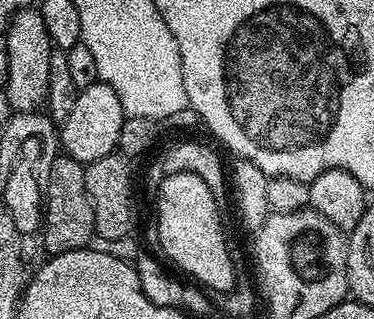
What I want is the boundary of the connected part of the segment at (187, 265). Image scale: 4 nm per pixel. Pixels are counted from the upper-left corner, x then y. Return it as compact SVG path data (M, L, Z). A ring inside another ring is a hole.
M192 173L166 175L162 180L155 213L159 216L159 245L164 255L204 290L215 295L229 293L235 284L237 271L235 261L231 258L232 246L223 248L225 241L220 241L219 229L224 226L224 222L215 217L218 207L213 199L213 191L209 191L205 182Z

